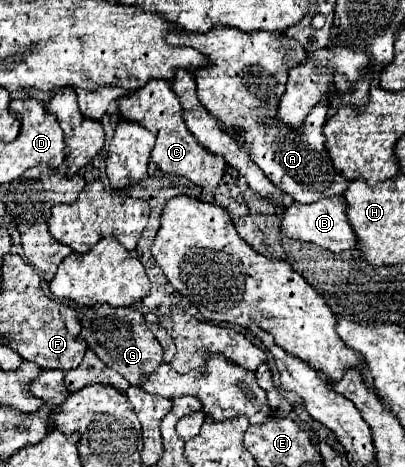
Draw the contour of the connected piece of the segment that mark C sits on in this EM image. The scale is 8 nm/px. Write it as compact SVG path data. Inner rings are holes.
M149 80L143 88L131 92L129 96L119 98L117 110L121 118L127 118L129 122L137 122L157 136L155 148L151 152L151 160L157 164L161 172L183 176L201 188L217 188L221 184L227 166L223 156L215 156L197 144L197 140L193 138L193 134L187 130L183 122L181 104L167 80Z

